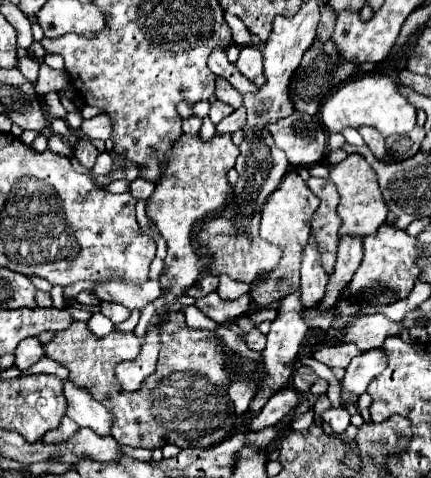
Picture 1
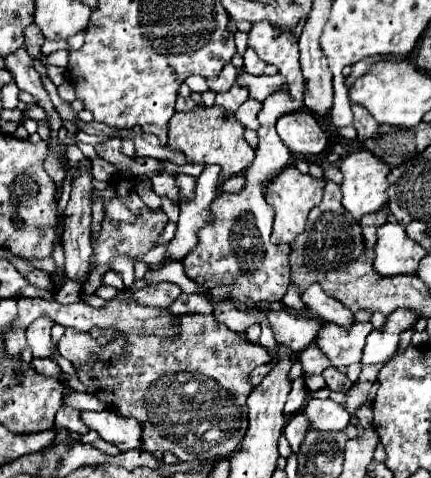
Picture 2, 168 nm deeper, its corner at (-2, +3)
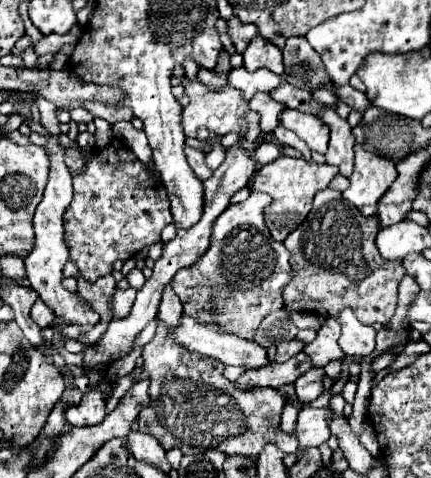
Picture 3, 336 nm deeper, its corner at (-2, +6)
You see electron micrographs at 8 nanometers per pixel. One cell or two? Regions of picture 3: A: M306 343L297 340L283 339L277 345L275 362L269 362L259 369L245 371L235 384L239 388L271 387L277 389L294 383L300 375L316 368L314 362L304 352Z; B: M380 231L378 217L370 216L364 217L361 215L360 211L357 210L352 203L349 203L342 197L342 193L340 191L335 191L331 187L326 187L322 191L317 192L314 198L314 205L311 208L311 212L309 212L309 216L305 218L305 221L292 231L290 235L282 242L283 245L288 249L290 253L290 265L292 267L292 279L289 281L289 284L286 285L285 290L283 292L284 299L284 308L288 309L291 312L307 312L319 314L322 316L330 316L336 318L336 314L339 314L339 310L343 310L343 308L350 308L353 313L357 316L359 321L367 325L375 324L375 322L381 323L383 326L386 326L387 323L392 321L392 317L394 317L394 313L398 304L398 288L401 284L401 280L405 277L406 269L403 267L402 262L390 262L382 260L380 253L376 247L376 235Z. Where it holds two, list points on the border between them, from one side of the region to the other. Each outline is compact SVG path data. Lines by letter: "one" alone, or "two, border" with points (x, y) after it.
A: two, border (303, 350), (301, 349), (282, 362), (275, 362)
B: one

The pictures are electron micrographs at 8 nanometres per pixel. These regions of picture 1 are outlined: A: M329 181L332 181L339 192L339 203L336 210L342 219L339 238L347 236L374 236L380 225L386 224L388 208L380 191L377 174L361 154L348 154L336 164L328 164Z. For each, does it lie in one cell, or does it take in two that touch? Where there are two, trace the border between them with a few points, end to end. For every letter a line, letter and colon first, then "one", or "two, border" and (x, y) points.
A: one

